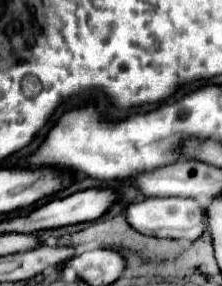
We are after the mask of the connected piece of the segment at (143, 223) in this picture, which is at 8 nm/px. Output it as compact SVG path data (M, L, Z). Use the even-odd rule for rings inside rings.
M145 198L125 206L125 220L139 234L187 242L201 236L205 226L205 210L197 200L191 198Z

